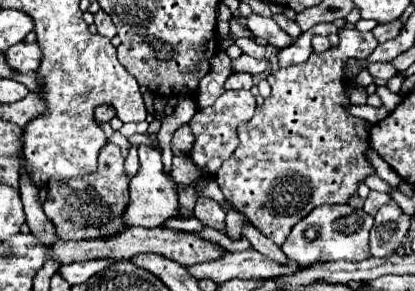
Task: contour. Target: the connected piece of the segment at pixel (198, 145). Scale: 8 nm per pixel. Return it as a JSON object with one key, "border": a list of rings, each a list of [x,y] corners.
{"border":[[[225,91],[215,105],[207,107],[207,109],[197,109],[197,113],[193,115],[191,129],[195,133],[195,147],[191,153],[191,159],[197,167],[207,169],[209,175],[217,173],[217,169],[221,167],[221,163],[225,159],[229,159],[229,155],[237,149],[239,145],[239,137],[237,137],[237,127],[241,123],[247,123],[255,113],[255,97],[251,95],[251,91]]]}

